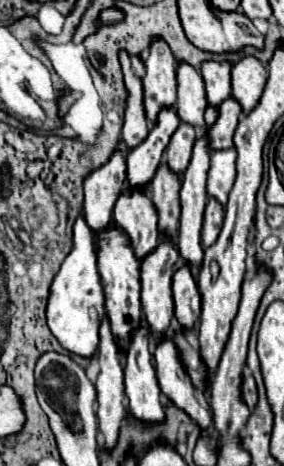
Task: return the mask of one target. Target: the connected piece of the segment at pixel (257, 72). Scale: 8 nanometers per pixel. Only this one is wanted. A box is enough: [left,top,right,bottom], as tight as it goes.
[232,55,268,113]

